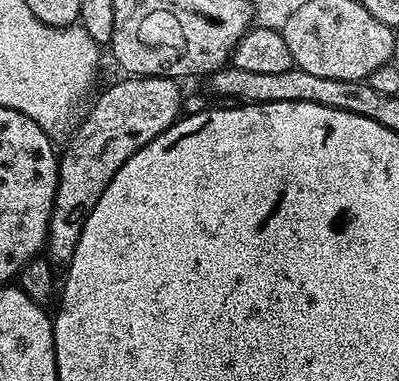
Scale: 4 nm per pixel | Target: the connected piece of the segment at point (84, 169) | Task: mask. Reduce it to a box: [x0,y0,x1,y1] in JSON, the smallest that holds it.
[45,76,185,266]

